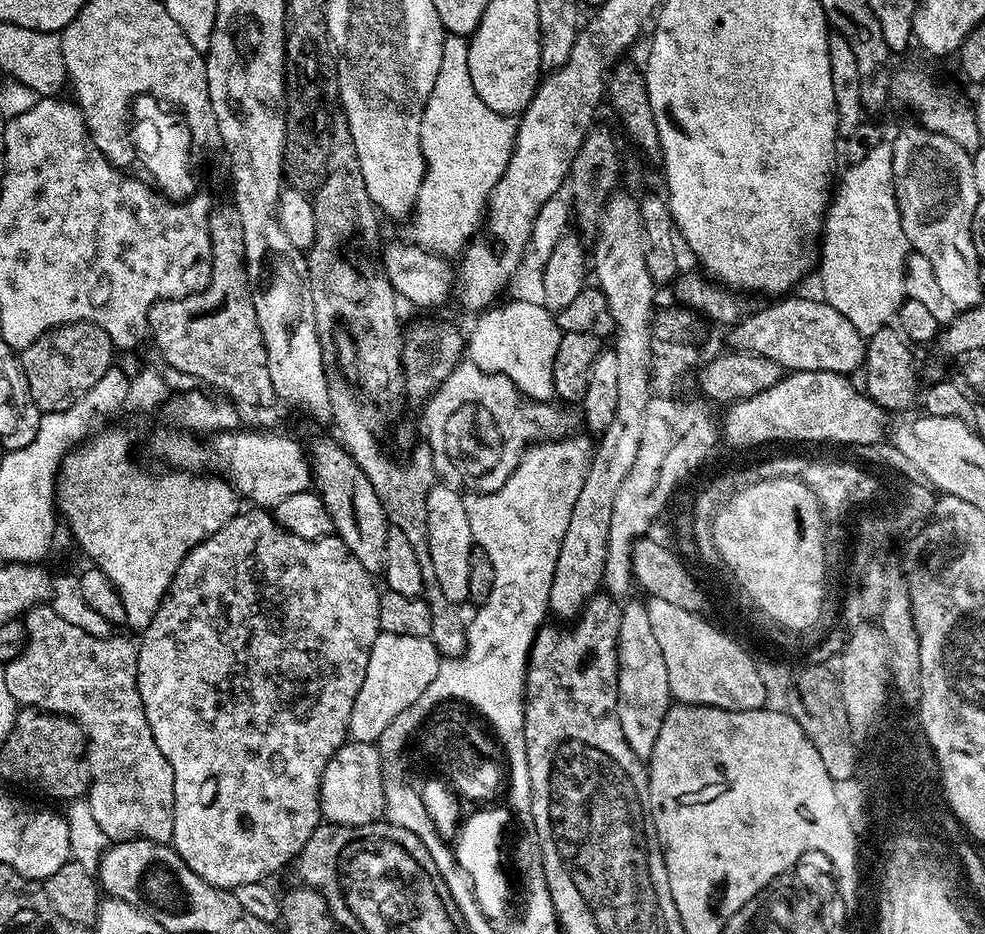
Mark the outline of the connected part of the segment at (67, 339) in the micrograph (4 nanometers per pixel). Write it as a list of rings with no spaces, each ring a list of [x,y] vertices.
[[[84,320],[63,324],[42,334],[31,346],[19,353],[18,359],[30,382],[30,394],[41,413],[66,410],[84,394],[114,364],[114,345],[102,326]]]

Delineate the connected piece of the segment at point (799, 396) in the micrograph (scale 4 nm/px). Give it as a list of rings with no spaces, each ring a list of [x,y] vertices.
[[[800,371],[785,375],[761,394],[731,403],[720,432],[723,443],[748,448],[770,442],[834,442],[856,447],[881,441],[887,411],[863,391],[852,386],[847,375],[832,371]]]

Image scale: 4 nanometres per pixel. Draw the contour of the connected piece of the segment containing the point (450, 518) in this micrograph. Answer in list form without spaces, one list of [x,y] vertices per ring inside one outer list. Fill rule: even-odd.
[[[440,482],[432,487],[426,498],[426,526],[430,562],[434,562],[434,574],[442,594],[446,594],[449,604],[460,606],[469,599],[468,579],[470,578],[470,554],[473,548],[470,534],[470,518],[466,518],[464,496],[455,488]]]

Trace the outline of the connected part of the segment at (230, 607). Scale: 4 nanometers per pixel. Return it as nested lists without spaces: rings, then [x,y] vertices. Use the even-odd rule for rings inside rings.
[[[268,510],[241,511],[222,530],[206,538],[178,566],[172,584],[148,628],[143,629],[136,649],[138,694],[154,734],[158,750],[174,770],[174,806],[172,807],[171,845],[180,859],[215,888],[234,890],[243,884],[267,881],[271,872],[293,863],[306,846],[310,834],[322,823],[320,814],[320,779],[326,762],[349,739],[348,723],[354,710],[354,698],[362,690],[370,650],[380,635],[378,602],[380,592],[373,573],[367,572],[354,554],[333,534],[321,540],[306,540],[290,534],[276,523]]]

